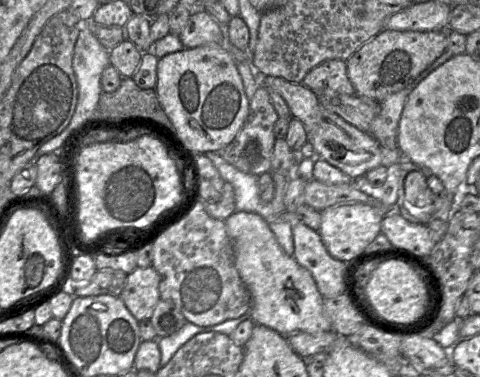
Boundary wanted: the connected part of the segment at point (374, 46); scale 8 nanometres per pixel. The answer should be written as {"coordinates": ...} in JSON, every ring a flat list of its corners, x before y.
{"coordinates":[[447,30,380,31,346,60,347,75,354,86,355,95,382,101,390,94,407,87,446,50,447,33]]}

